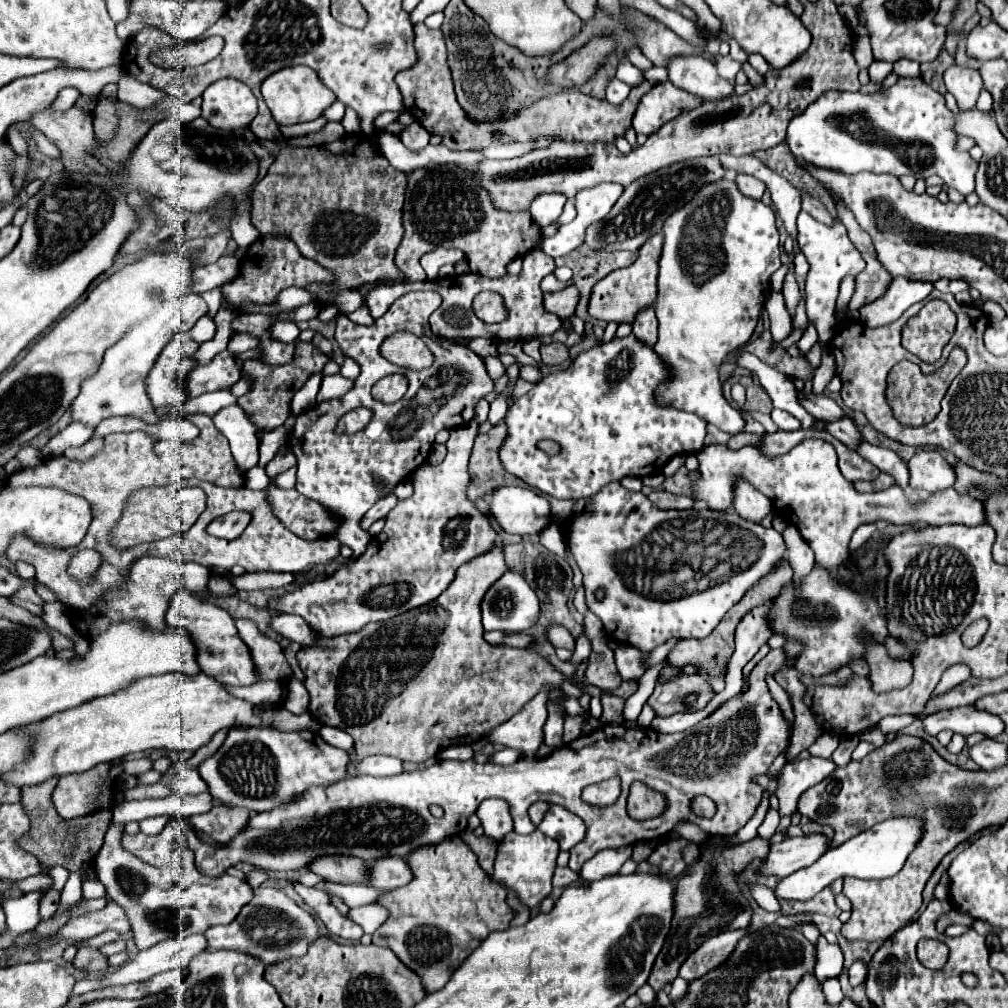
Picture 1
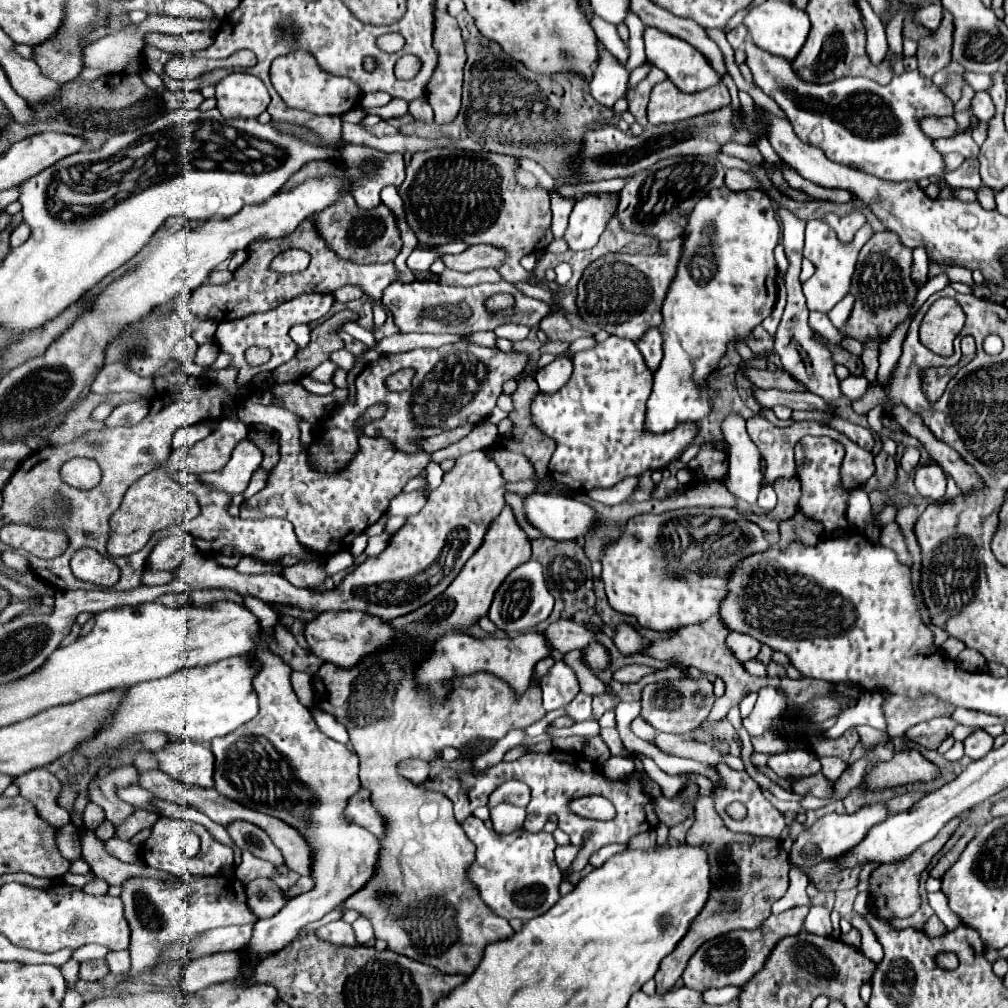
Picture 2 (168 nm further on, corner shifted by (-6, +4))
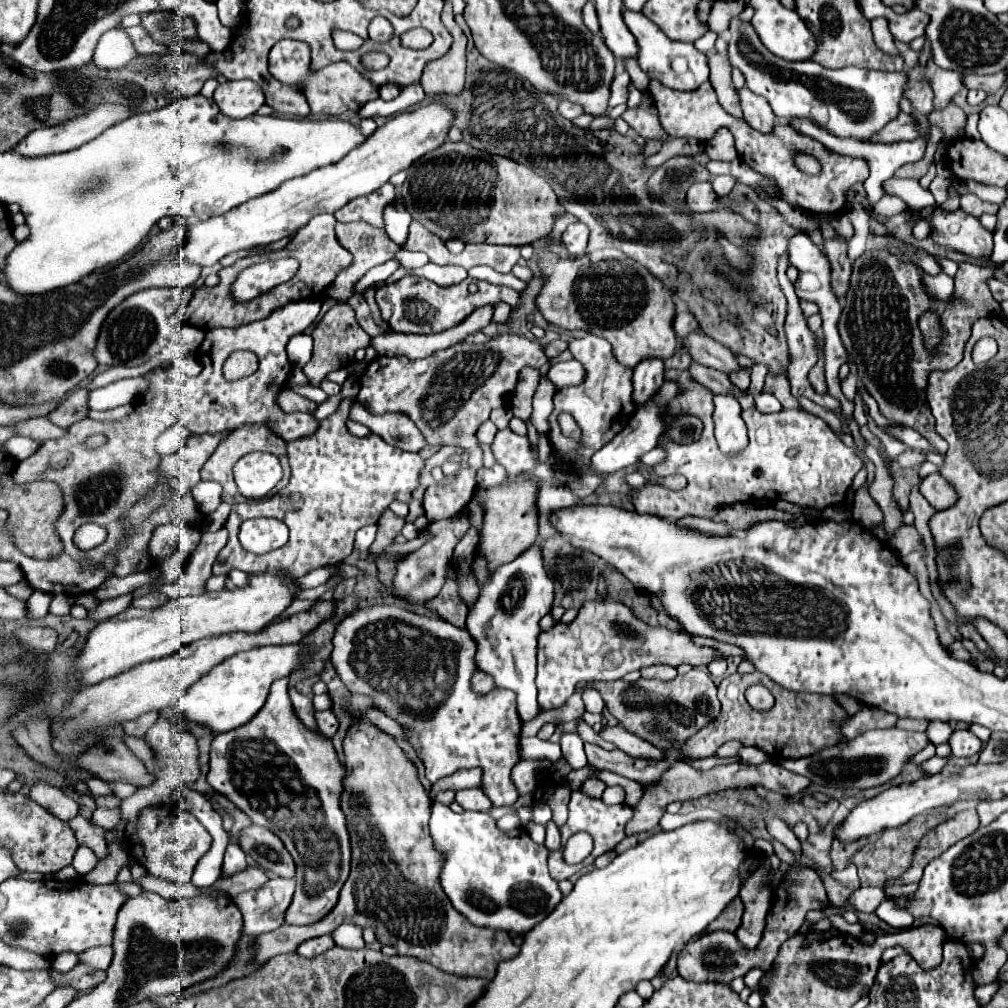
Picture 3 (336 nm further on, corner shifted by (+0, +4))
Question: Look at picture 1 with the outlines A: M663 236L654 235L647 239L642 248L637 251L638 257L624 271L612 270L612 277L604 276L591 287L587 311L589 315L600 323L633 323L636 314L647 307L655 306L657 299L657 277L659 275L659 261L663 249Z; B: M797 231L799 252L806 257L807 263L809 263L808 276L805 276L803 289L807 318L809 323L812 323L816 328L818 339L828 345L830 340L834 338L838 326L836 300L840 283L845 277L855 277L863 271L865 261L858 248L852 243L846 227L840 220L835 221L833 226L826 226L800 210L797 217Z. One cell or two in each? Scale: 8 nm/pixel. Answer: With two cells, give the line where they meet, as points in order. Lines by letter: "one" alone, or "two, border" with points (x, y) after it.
A: one
B: one

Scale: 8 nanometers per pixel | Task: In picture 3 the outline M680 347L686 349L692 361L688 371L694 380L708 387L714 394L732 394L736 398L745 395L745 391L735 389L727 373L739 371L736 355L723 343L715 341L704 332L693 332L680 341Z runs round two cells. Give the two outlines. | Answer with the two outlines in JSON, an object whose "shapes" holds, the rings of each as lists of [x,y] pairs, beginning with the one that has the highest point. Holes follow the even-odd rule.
{"shapes":[[[[702,331],[689,333],[684,341],[680,341],[680,347],[686,349],[693,362],[702,366],[726,374],[743,368],[736,359],[737,354]]],[[[690,363],[688,367],[691,377],[705,387],[708,387],[714,394],[732,394],[736,398],[745,395],[745,391],[735,389],[727,374],[711,367],[702,366],[701,363]]]]}

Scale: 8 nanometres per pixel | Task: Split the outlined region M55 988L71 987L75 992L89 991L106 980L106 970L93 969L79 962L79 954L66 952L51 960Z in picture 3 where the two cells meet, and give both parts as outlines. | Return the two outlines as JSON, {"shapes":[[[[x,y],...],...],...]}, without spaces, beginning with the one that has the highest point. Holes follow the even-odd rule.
{"shapes":[[[[66,952],[51,960],[51,968],[61,973],[71,971],[79,963],[79,954]]],[[[77,963],[71,971],[61,973],[51,970],[55,988],[71,987],[75,992],[89,991],[106,980],[106,970],[93,969],[85,963]]]]}

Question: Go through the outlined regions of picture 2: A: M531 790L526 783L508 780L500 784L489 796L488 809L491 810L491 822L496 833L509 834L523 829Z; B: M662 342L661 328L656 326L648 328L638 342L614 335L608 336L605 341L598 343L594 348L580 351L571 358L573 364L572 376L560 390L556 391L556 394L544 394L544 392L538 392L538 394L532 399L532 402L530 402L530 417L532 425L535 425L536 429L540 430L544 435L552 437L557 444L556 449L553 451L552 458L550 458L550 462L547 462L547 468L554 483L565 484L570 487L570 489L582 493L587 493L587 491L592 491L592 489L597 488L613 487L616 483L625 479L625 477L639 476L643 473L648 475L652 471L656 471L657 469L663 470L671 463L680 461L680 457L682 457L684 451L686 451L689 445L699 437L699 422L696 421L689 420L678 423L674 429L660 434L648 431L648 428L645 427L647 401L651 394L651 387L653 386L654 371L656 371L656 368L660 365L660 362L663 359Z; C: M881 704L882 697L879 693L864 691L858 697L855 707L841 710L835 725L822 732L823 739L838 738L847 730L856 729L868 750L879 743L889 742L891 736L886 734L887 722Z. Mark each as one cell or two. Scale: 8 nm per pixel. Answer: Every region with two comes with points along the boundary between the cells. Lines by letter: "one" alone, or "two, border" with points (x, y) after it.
A: two, border (524, 808), (511, 803), (501, 803), (491, 810)
B: two, border (637, 342), (636, 345), (643, 356), (644, 363), (653, 372)
C: two, border (856, 728), (859, 724), (868, 724), (877, 730), (881, 729), (885, 733)

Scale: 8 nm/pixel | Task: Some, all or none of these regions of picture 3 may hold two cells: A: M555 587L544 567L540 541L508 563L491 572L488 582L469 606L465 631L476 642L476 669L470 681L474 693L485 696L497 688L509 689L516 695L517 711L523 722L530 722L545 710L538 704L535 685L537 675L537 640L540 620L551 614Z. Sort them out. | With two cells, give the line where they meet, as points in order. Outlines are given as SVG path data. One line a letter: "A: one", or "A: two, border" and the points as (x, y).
A: two, border (476, 668), (488, 673), (497, 687)

